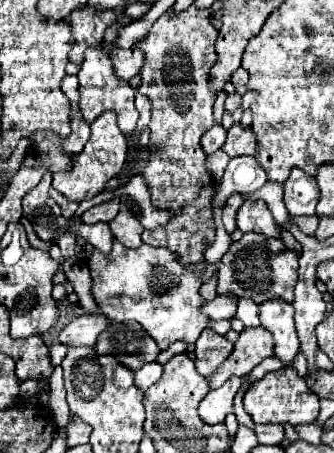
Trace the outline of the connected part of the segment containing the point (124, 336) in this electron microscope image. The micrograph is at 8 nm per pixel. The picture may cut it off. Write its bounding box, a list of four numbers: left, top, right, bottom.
[95,322,161,370]

